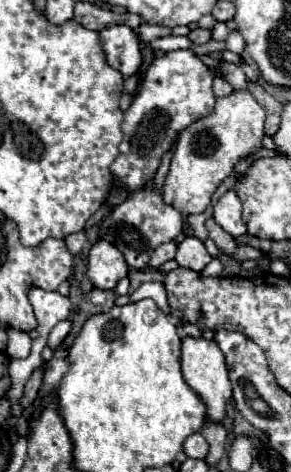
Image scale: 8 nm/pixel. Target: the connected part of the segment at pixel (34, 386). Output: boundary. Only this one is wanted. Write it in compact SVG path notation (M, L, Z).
M39 367L32 373L25 385L23 396L20 400L22 408L27 408L32 402L34 402L42 385L42 380L43 369L42 367Z

